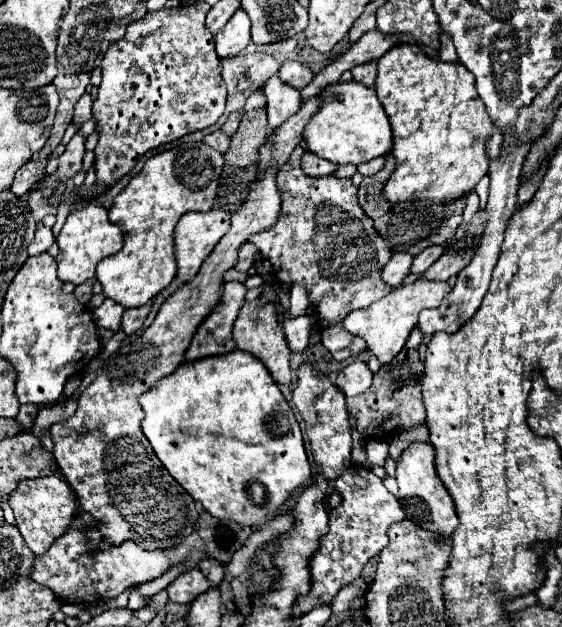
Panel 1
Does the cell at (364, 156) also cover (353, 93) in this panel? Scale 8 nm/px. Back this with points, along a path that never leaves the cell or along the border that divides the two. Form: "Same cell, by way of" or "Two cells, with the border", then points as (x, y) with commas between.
Same cell, by way of (362, 124)

